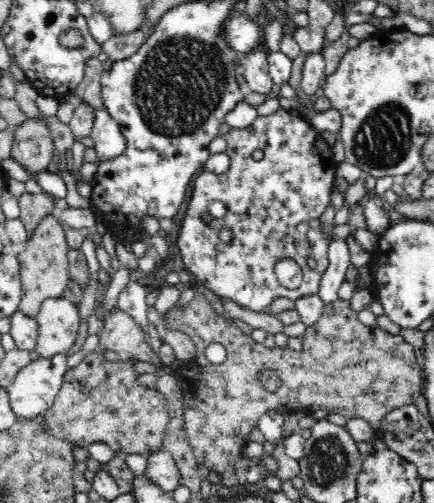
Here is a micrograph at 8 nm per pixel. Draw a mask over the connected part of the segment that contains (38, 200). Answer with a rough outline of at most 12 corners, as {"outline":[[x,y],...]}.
{"outline":[[42,190],[18,196],[20,220],[33,234],[55,214],[57,198]]}

